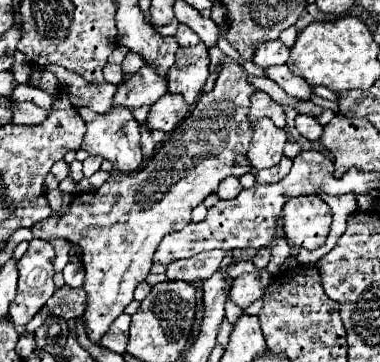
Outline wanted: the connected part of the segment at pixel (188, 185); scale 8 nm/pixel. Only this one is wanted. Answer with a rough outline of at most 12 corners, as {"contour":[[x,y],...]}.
{"contour":[[243,66],[143,170],[77,194],[35,238],[81,248],[99,344],[163,236],[251,172]]}

